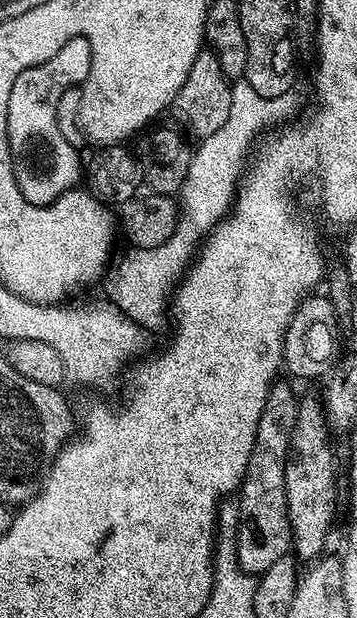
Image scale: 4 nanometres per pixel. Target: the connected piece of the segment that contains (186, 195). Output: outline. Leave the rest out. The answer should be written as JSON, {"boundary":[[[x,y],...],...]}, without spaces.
{"boundary":[[[244,81],[234,82],[232,88],[231,113],[227,113],[227,121],[223,121],[215,133],[204,136],[198,142],[201,144],[198,145],[197,152],[192,152],[187,177],[179,192],[175,233],[171,233],[163,245],[155,245],[155,249],[139,247],[126,250],[126,255],[118,263],[116,260],[103,276],[104,294],[107,298],[146,333],[161,331],[164,327],[166,330],[167,300],[188,271],[205,236],[229,214],[237,194],[237,184],[247,170],[247,160],[255,140],[266,129],[276,128],[294,118],[293,110],[297,107],[298,94],[296,90],[268,99],[259,97],[259,93],[255,93],[255,89],[251,89],[251,85]]]}

